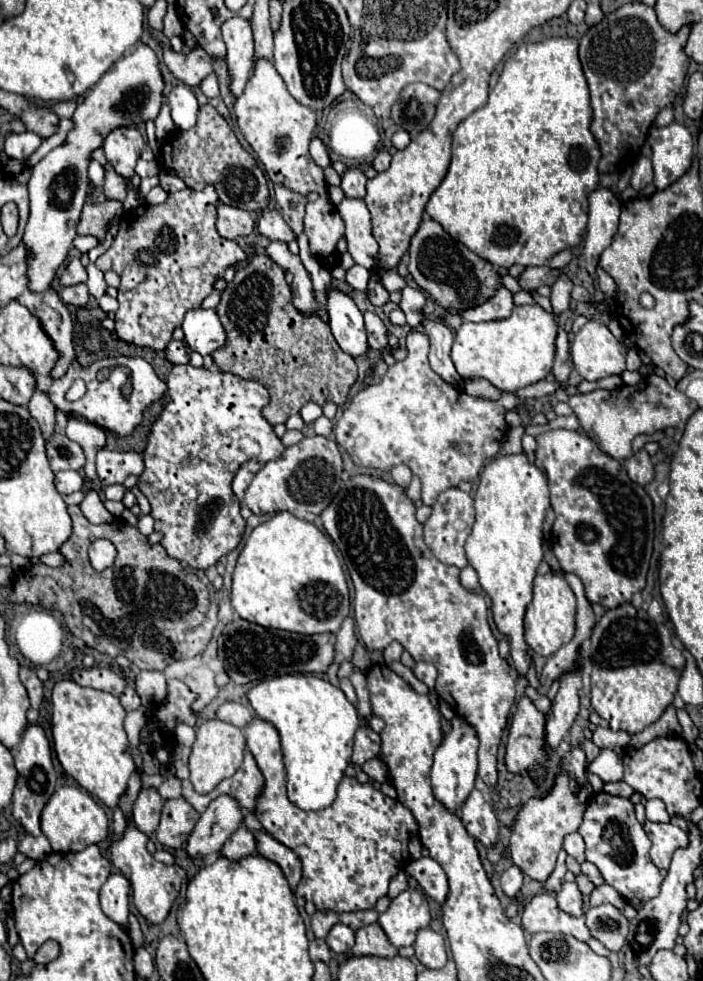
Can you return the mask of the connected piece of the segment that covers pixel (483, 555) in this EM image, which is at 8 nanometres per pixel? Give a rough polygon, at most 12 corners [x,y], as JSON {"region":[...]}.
{"region":[[525,453],[485,465],[469,565],[531,665],[523,611],[543,561],[547,475]]}

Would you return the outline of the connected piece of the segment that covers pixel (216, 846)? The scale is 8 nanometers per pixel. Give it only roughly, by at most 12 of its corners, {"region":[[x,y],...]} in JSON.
{"region":[[219,795],[187,839],[195,859],[221,851],[241,825],[235,797]]}

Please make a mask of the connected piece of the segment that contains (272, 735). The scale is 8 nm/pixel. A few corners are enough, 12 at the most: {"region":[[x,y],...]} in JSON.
{"region":[[253,717],[255,813],[319,911],[373,909],[409,863],[411,811],[343,777],[291,803],[277,729]]}

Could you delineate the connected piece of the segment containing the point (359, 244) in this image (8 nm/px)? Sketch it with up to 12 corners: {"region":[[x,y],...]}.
{"region":[[343,197],[347,251],[357,265],[375,267],[377,243],[365,201]]}

